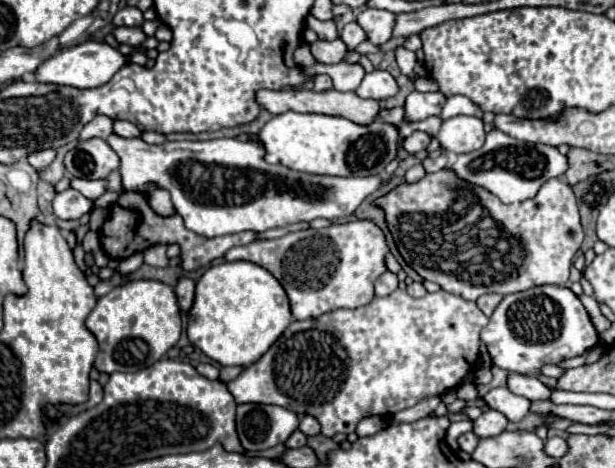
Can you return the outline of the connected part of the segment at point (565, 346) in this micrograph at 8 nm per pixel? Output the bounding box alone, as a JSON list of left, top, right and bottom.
[481,285,599,377]

